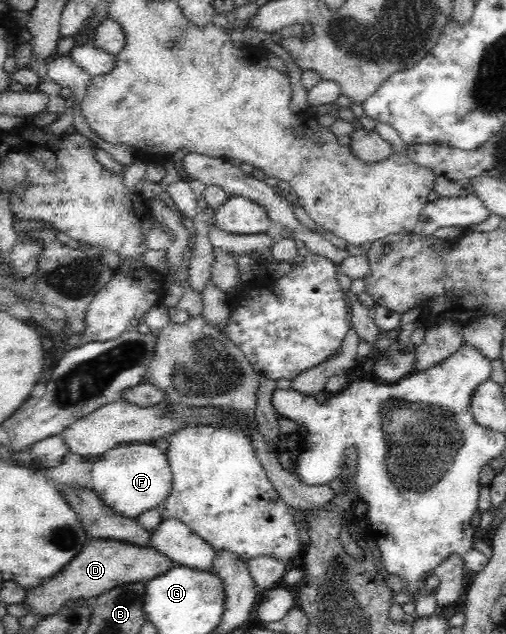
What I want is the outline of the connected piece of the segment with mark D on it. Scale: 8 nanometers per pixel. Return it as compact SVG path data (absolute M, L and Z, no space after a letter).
M90 539L54 579L26 589L21 603L29 610L28 613L45 618L58 613L72 602L84 599L88 601L92 597L98 597L120 583L150 581L166 573L170 567L172 559L158 552L155 547L144 548L114 540Z

